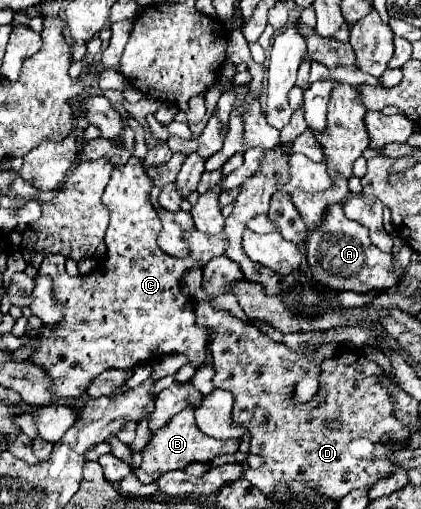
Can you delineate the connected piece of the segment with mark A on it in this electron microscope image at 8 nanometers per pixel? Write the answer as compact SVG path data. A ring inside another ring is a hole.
M332 204L326 208L322 216L322 224L314 228L314 234L322 232L322 246L308 246L306 256L308 256L308 266L312 272L312 278L334 292L386 292L390 290L400 278L390 270L392 264L392 254L386 254L378 250L370 238L366 228L362 228L358 222L352 222L344 216L342 204Z

